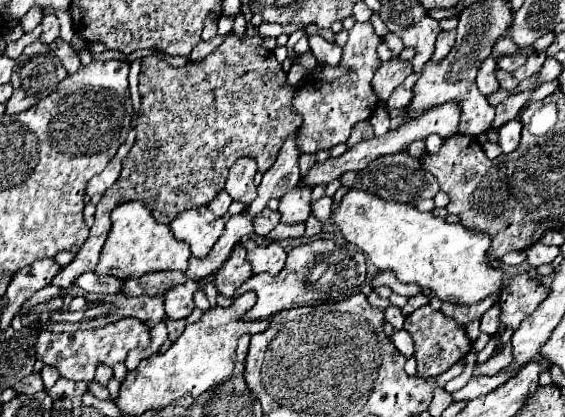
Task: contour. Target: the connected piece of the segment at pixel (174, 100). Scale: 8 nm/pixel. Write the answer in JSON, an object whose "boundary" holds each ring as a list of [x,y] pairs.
{"boundary":[[[248,22],[246,34],[238,36],[230,32],[224,42],[206,58],[196,62],[186,62],[180,68],[172,68],[158,56],[150,54],[142,58],[140,70],[140,114],[136,124],[136,142],[122,162],[122,174],[118,182],[102,194],[102,200],[96,206],[94,226],[90,228],[90,238],[76,254],[74,262],[64,266],[60,274],[52,280],[56,286],[72,286],[74,280],[84,274],[86,270],[94,270],[98,264],[100,250],[110,232],[110,212],[130,200],[142,202],[152,216],[160,224],[170,224],[180,212],[188,208],[208,206],[216,194],[224,188],[228,168],[242,156],[254,158],[258,164],[258,172],[266,172],[278,158],[282,142],[302,126],[302,116],[292,108],[292,100],[296,94],[296,86],[290,86],[286,80],[286,72],[282,70],[280,62],[276,60],[274,52],[262,46],[264,38],[258,34],[258,28]]]}

